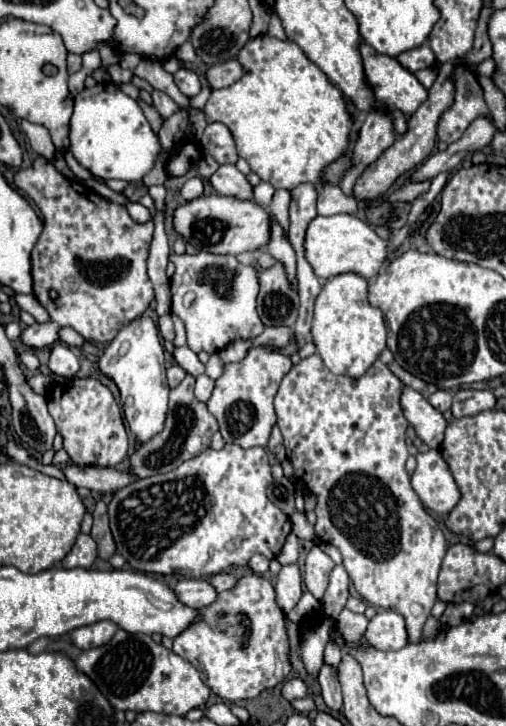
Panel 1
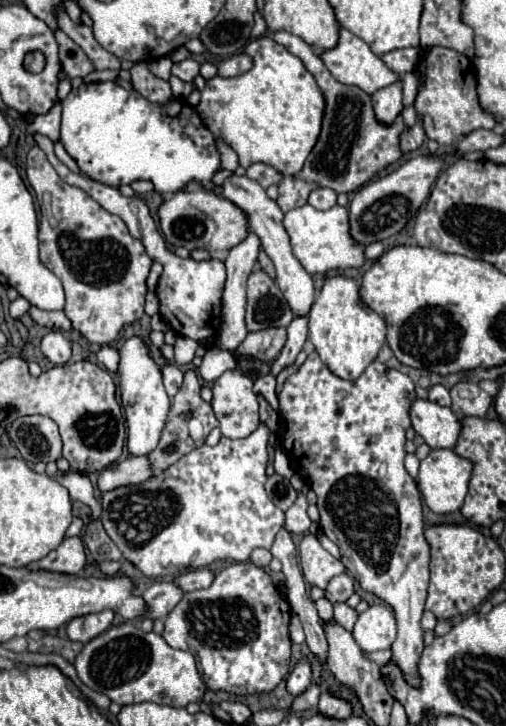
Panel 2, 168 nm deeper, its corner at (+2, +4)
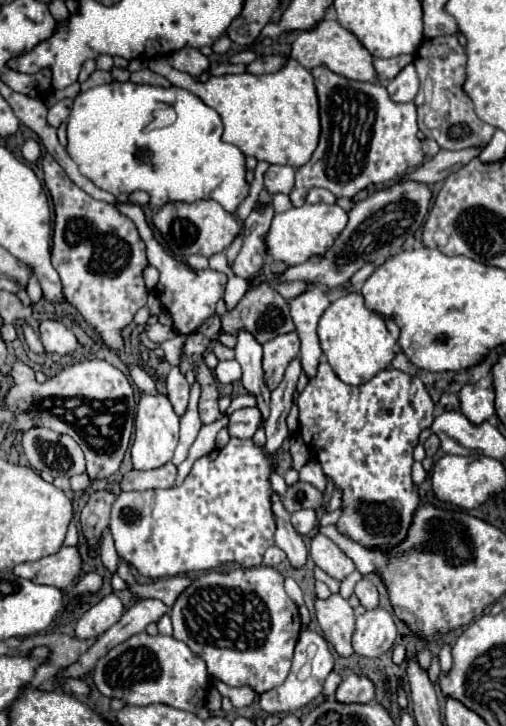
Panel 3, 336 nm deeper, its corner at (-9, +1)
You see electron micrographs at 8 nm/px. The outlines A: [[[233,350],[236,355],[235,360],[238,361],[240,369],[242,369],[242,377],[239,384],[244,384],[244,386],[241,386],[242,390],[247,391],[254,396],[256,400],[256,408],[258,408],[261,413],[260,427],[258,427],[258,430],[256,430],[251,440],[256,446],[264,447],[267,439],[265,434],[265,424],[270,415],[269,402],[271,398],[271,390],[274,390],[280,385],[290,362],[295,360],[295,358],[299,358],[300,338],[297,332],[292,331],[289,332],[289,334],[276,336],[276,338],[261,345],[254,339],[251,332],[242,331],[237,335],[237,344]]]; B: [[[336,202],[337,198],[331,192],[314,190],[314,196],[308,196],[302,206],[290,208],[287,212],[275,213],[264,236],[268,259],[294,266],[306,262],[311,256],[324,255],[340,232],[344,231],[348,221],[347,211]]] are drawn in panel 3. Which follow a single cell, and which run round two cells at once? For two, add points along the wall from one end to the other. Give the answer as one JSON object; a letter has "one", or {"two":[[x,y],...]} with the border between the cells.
{"A":{"two":[[262,345],[261,367],[263,382],[270,390]]},"B":{"two":[[305,203],[322,202],[335,204]]}}

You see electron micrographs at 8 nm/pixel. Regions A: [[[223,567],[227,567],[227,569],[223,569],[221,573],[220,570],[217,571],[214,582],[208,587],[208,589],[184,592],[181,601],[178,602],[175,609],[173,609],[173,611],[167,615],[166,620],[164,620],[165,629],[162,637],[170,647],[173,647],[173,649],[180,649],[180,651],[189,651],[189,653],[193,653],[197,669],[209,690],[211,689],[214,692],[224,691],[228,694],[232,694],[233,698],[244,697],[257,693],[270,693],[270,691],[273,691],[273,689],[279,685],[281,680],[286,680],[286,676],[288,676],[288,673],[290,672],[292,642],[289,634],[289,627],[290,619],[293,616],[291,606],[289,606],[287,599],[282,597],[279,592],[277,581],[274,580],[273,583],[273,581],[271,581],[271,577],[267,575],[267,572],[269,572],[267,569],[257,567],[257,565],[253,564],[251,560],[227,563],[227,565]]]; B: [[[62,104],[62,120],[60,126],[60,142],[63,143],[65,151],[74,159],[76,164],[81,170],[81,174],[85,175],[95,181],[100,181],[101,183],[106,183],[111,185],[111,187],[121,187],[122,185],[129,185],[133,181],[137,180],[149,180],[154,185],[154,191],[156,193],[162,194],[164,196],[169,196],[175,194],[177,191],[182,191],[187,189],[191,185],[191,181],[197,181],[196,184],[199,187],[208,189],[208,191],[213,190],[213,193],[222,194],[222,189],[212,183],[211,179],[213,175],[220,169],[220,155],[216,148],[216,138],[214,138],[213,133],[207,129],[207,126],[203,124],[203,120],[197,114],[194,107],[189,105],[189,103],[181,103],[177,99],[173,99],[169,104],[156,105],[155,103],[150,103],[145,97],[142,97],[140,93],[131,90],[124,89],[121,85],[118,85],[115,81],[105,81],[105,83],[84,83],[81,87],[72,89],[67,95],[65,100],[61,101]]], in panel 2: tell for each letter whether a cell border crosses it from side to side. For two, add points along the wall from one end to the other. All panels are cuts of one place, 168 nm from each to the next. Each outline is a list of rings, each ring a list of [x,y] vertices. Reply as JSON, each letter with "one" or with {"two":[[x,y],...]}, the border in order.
{"A":"one","B":"one"}

